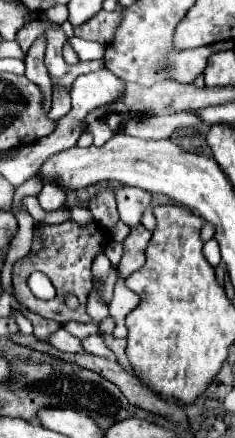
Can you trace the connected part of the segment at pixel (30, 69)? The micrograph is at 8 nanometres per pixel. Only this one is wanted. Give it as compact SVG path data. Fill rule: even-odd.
M41 37L31 45L31 49L27 51L27 59L25 59L25 65L27 65L25 77L41 89L41 95L43 95L43 91L51 89L51 81L49 81L43 57L45 57L45 39Z

